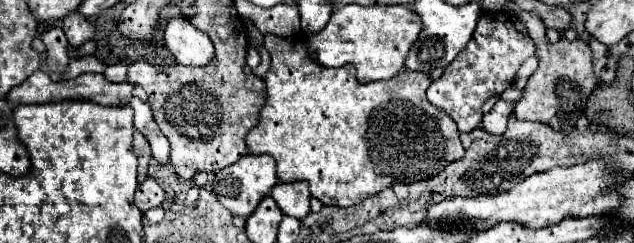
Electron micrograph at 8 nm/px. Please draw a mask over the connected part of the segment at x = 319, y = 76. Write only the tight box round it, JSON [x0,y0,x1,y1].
[246,34,464,206]

